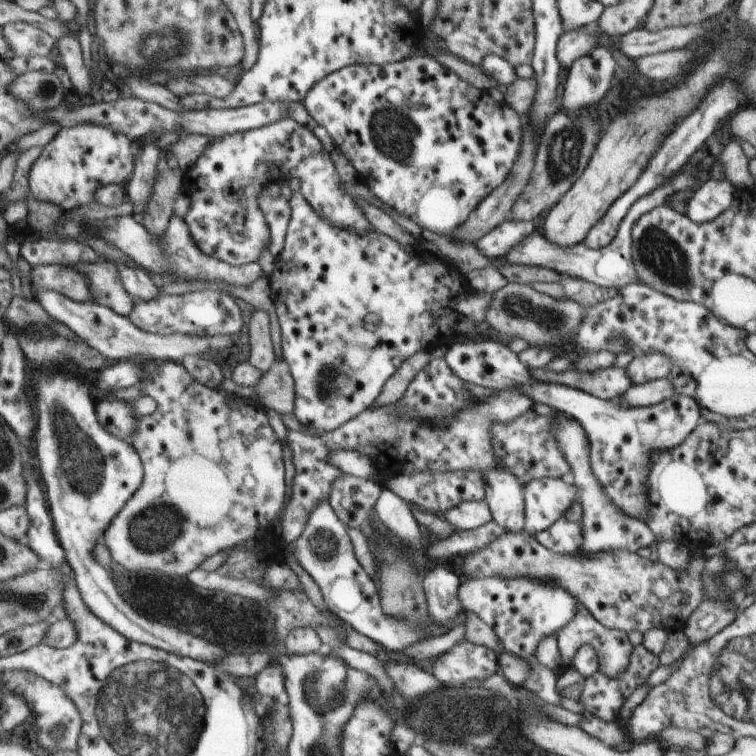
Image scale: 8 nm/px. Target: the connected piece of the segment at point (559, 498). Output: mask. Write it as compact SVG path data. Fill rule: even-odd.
M541 477L523 486L524 528L529 534L549 528L579 500L577 487L567 477Z

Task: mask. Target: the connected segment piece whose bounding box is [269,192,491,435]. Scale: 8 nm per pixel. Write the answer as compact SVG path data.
M301 192L291 193L289 204L291 208L289 244L284 244L285 252L281 251L281 256L275 257L274 269L269 278L273 294L271 300L280 328L281 354L288 362L288 369L294 380L294 407L291 413L300 425L323 435L329 431L335 431L344 422L352 419L355 415L359 415L367 407L371 407L387 378L399 368L402 360L409 358L418 350L430 351L435 346L449 341L450 343L457 340L475 341L477 335L474 334L474 326L484 320L491 295L475 293L467 286L465 279L452 270L451 266L445 266L443 262L439 262L437 257L431 258L431 254L421 254L421 252L417 252L417 248L402 247L390 236L378 233L374 229L359 235L355 231L352 232L351 229L332 225L314 211L312 205L305 200L305 196Z

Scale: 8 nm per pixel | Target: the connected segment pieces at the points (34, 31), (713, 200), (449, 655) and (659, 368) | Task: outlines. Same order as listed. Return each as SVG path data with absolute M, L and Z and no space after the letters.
M15 21L3 27L15 56L49 56L49 52L57 44L52 33L27 21Z
M709 176L687 200L684 214L697 223L709 222L732 203L736 192L729 182Z
M463 639L431 663L432 675L440 683L463 686L493 675L497 670L498 656L494 650Z
M655 352L630 360L624 368L633 385L640 385L655 379L665 379L670 374L670 359Z

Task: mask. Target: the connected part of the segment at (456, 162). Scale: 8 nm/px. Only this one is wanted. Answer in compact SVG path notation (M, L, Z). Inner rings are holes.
M425 55L422 57L410 57L408 59L403 59L401 61L395 61L392 63L385 63L381 66L377 65L349 65L348 67L340 68L339 71L333 71L331 75L325 75L323 79L318 80L307 92L305 95L305 98L302 100L302 103L304 104L305 110L307 111L307 114L317 122L318 125L323 126L325 130L327 131L327 134L331 137L331 140L333 142L333 146L337 147L337 150L347 158L349 161L349 164L353 166L353 168L357 171L357 180L359 180L359 183L362 183L367 186L369 190L371 190L371 194L375 196L375 198L378 198L381 202L387 204L389 208L393 208L395 212L398 212L398 214L403 214L405 218L409 218L409 220L412 220L417 224L417 226L420 226L422 229L428 230L432 233L437 233L438 235L446 235L449 236L451 232L453 232L457 227L460 226L461 223L464 222L465 219L468 218L468 216L471 214L477 206L497 187L500 186L501 183L503 183L509 176L510 172L513 170L514 164L517 162L518 155L521 152L521 120L519 120L519 116L509 108L509 106L505 106L505 102L503 102L503 106L501 106L501 102L493 102L487 94L485 94L485 90L478 89L477 87L467 84L465 81L462 81L460 77L456 75L452 70L446 69L444 65L440 65L432 56Z

